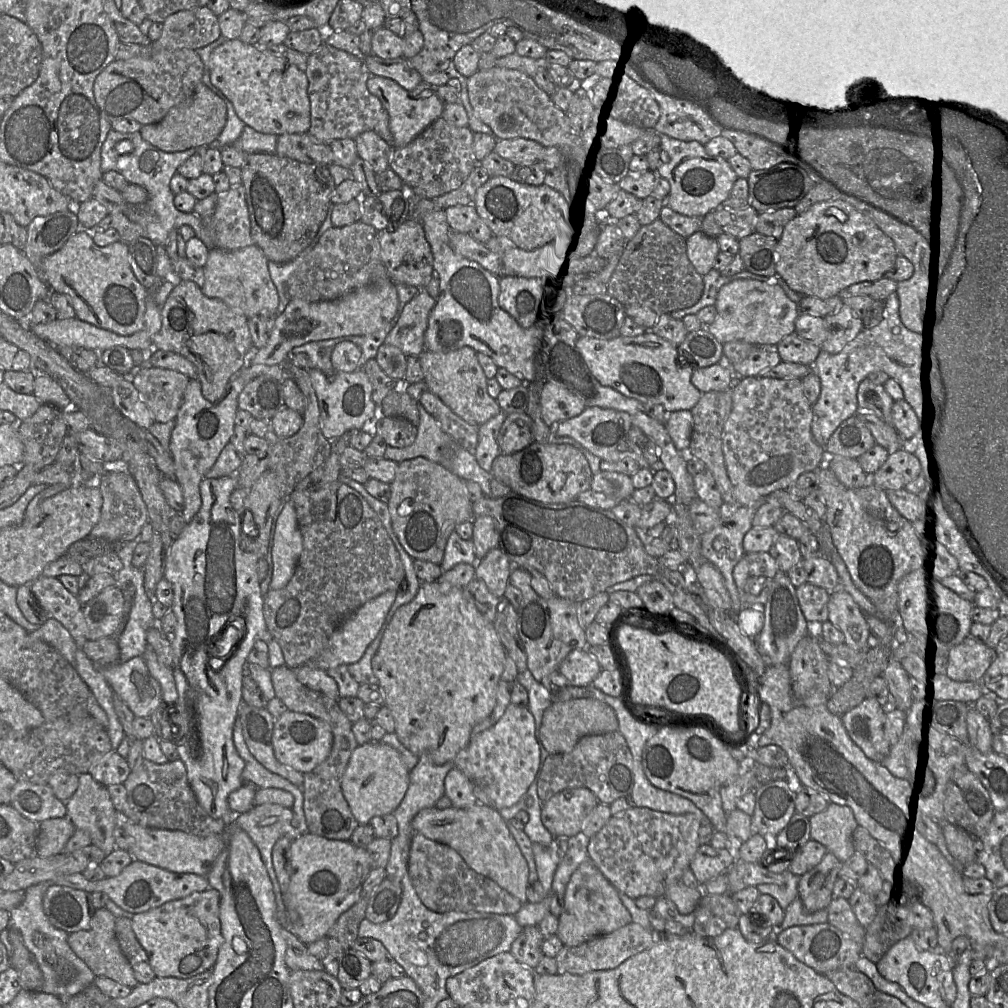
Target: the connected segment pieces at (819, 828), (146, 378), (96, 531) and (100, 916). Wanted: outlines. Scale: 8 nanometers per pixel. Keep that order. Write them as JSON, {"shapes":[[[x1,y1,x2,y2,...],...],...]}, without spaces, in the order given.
{"shapes":[[[829,803,823,811,809,818,809,824,810,839,821,843,840,862,843,863,856,852,851,842,852,815,846,807]],[[150,367,137,368,130,380,155,422,175,420,190,381,187,376,175,370]],[[128,471,105,472,99,478,99,489,103,498,101,516,90,535,121,542,135,540,148,522,147,508,135,479]],[[105,907,96,909,86,929,68,935,68,945,96,977,110,978,132,989,139,982,134,976,129,961,120,949,115,936,115,920,116,917]]]}

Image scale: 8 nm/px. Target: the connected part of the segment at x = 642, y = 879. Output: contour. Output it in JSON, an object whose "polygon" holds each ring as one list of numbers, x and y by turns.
{"polygon":[[633,807,612,815,605,826,587,841,588,859,618,892,634,900,642,896,663,897,667,889,679,882,685,869,689,868,700,846,700,826,700,821,693,814,675,815,645,807]]}

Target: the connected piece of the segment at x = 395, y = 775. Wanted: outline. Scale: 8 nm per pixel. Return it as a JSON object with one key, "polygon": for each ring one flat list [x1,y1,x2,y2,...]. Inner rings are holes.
{"polygon":[[380,741,358,745,341,782,342,793,356,821,361,825,369,824,375,816,393,813,406,793,409,773,400,753,390,745]]}

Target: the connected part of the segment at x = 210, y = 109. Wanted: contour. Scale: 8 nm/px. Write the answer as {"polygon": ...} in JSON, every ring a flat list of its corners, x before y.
{"polygon":[[200,82,190,98,170,109,160,122,144,125,139,132,143,140,163,152,202,148,218,138,226,124,226,116,224,102]]}

